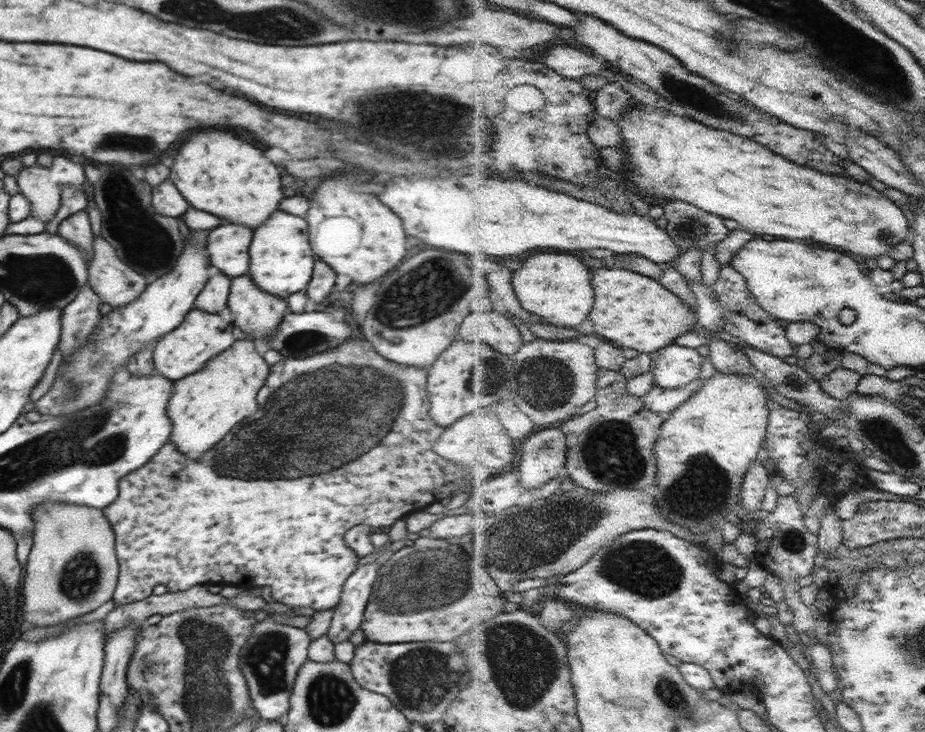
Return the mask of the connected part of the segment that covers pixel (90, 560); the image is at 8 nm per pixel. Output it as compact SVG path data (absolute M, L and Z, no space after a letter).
M42 503L39 504L36 510L31 512L33 518L33 545L31 547L30 555L28 556L25 574L24 585L21 589L21 596L24 598L24 604L22 608L24 611L23 618L26 622L26 626L54 626L63 621L67 621L78 616L82 616L92 610L96 610L98 606L102 606L105 602L113 598L115 586L117 585L117 576L119 575L119 564L117 560L115 550L115 532L111 527L110 521L103 513L103 509L97 509L94 507L80 506L70 503Z

